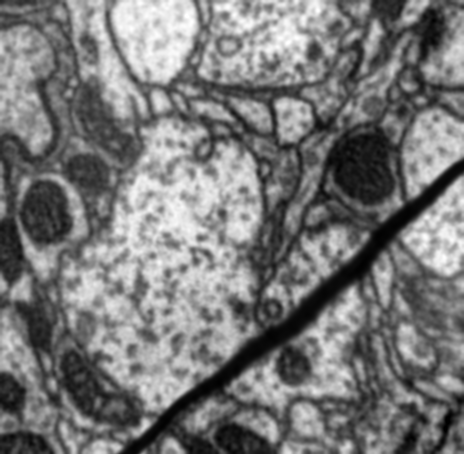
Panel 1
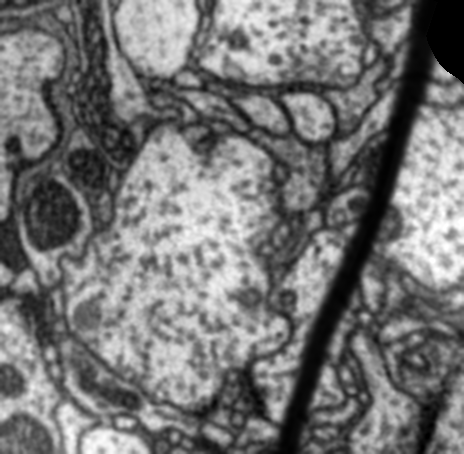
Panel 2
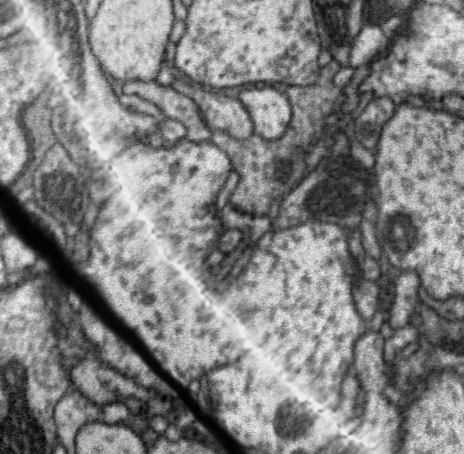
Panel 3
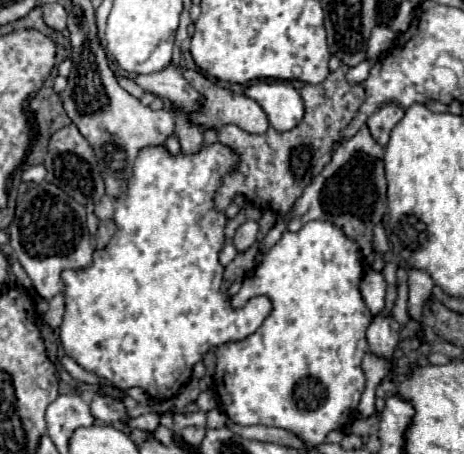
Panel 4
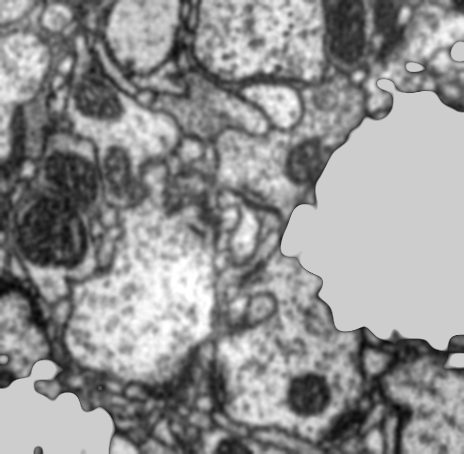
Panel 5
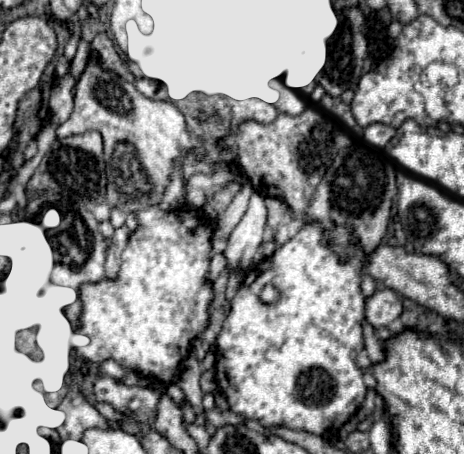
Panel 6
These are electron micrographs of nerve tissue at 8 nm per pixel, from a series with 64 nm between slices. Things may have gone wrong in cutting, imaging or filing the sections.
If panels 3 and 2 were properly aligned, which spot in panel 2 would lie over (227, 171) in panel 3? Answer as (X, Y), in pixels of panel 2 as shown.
(266, 169)

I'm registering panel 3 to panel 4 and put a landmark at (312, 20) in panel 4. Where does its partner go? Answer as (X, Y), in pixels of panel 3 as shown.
(302, 21)

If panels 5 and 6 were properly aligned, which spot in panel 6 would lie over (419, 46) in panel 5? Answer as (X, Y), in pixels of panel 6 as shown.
(410, 61)

